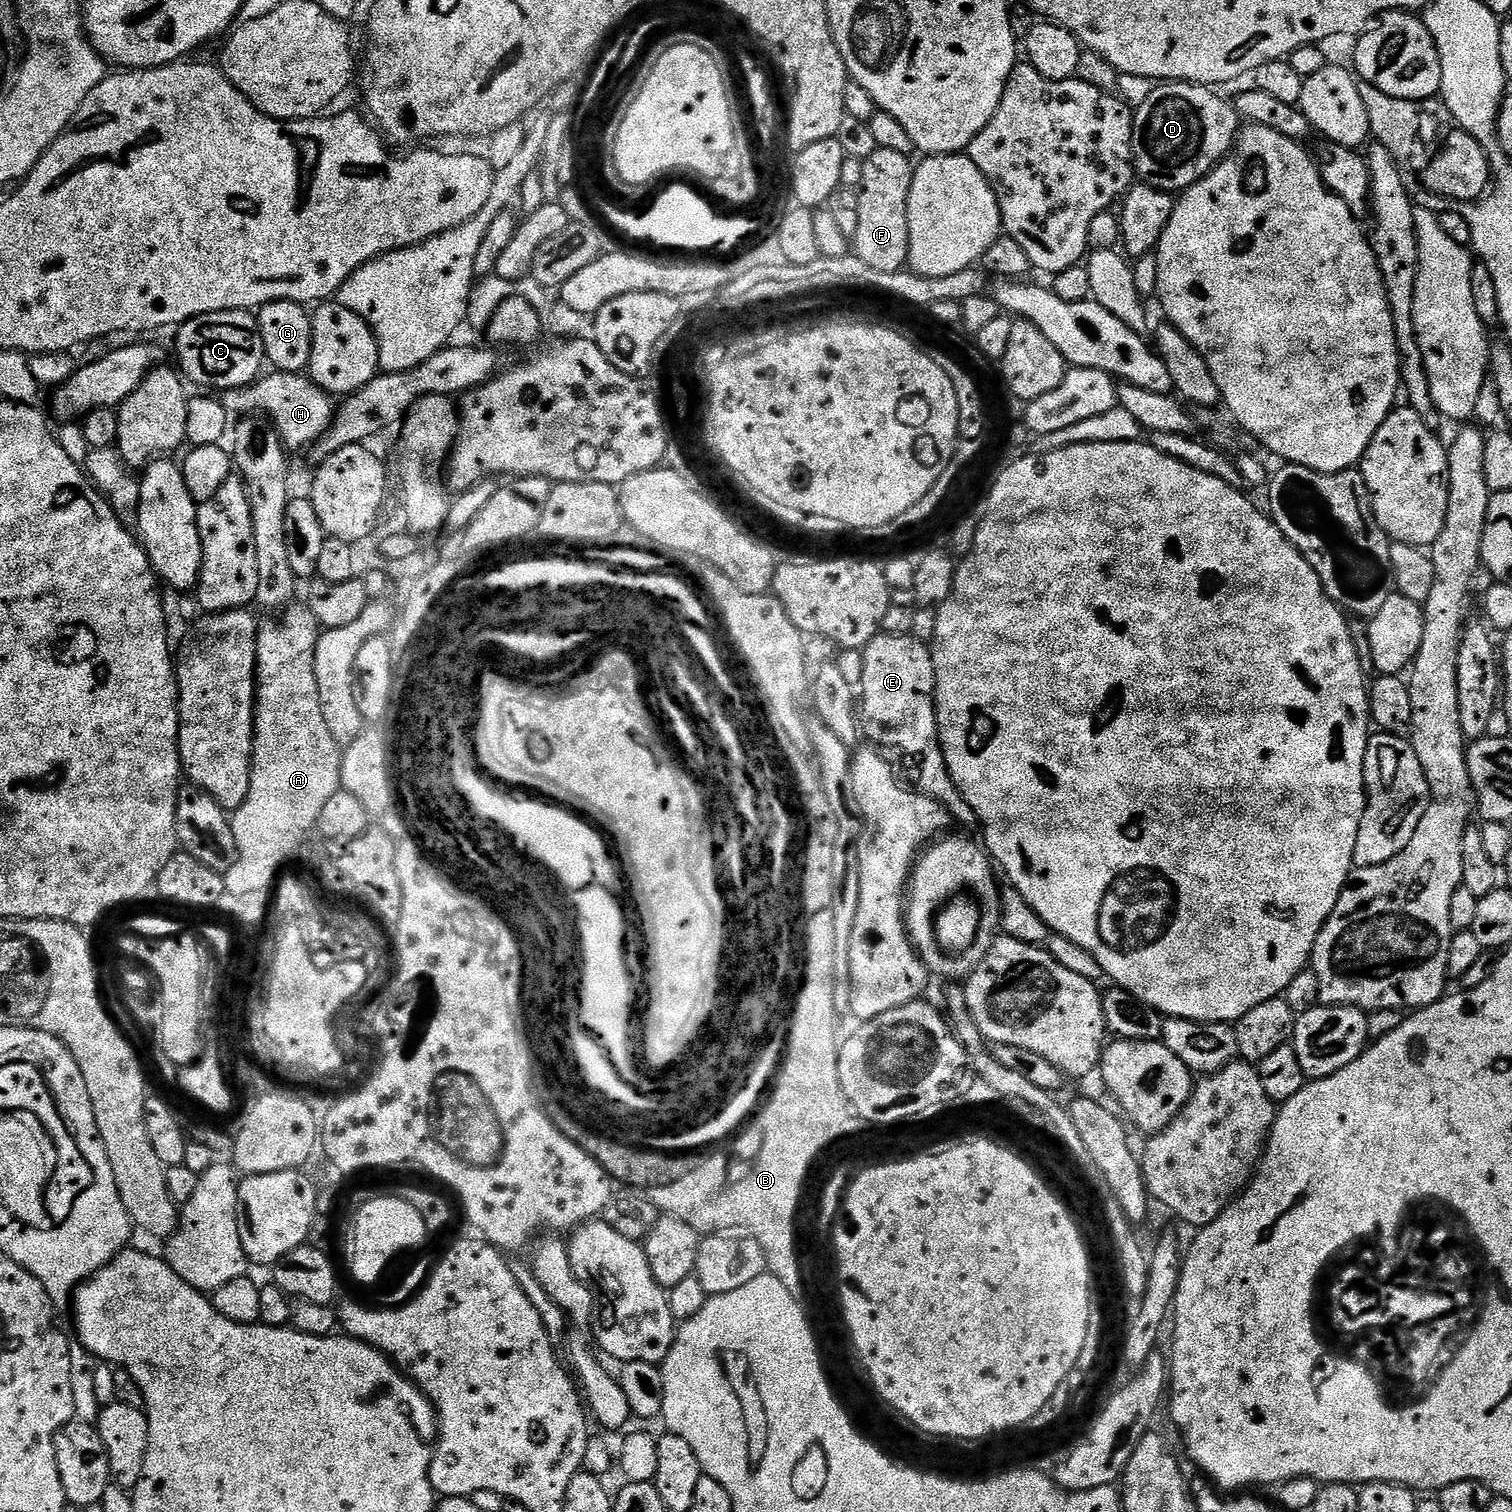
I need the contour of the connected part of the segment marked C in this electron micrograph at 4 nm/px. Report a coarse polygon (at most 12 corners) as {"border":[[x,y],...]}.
{"border":[[248,310],[179,325],[176,360],[200,390],[253,384],[265,367]]}

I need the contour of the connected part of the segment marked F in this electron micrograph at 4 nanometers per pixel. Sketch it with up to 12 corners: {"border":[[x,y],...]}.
{"border":[[876,148],[862,166],[854,255],[905,271],[913,161]]}

